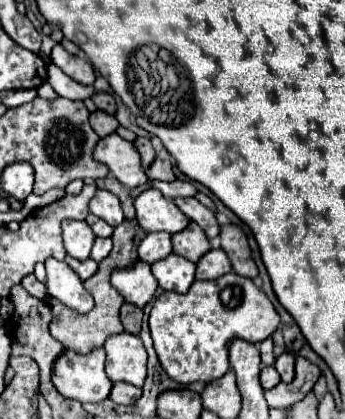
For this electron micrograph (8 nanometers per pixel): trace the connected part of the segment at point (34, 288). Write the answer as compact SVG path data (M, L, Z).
M21 282L21 286L23 286L31 296L35 296L35 298L39 298L39 300L49 300L49 298L51 298L51 296L47 294L43 282Z

